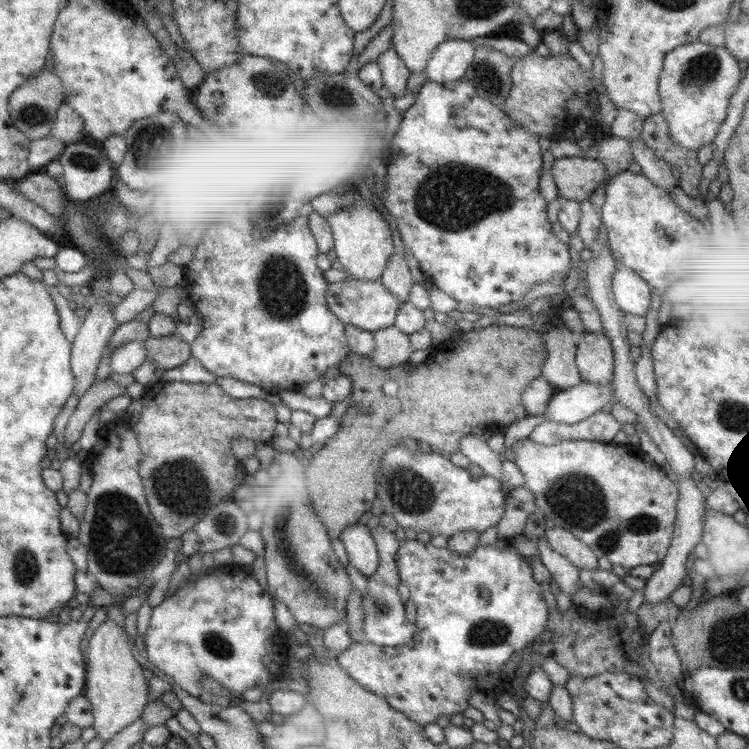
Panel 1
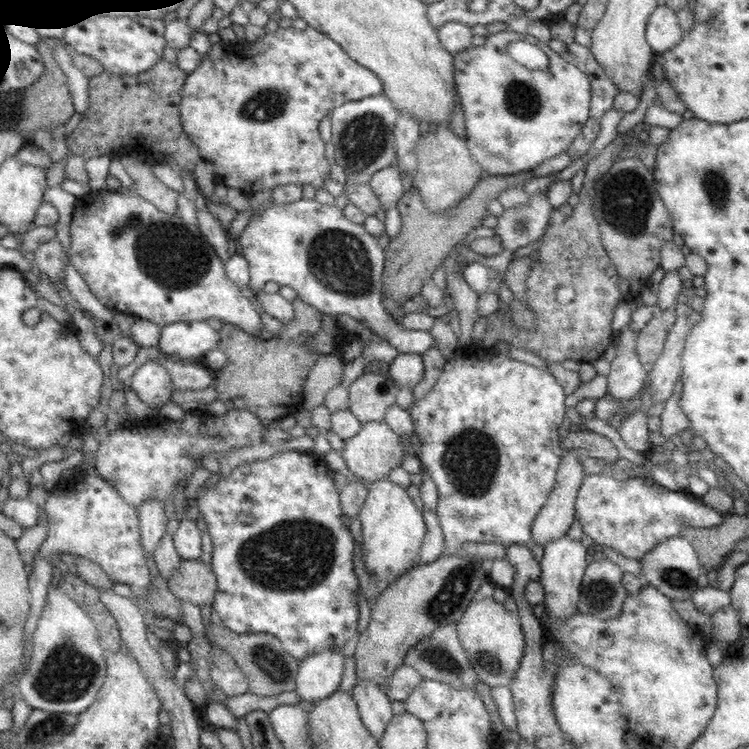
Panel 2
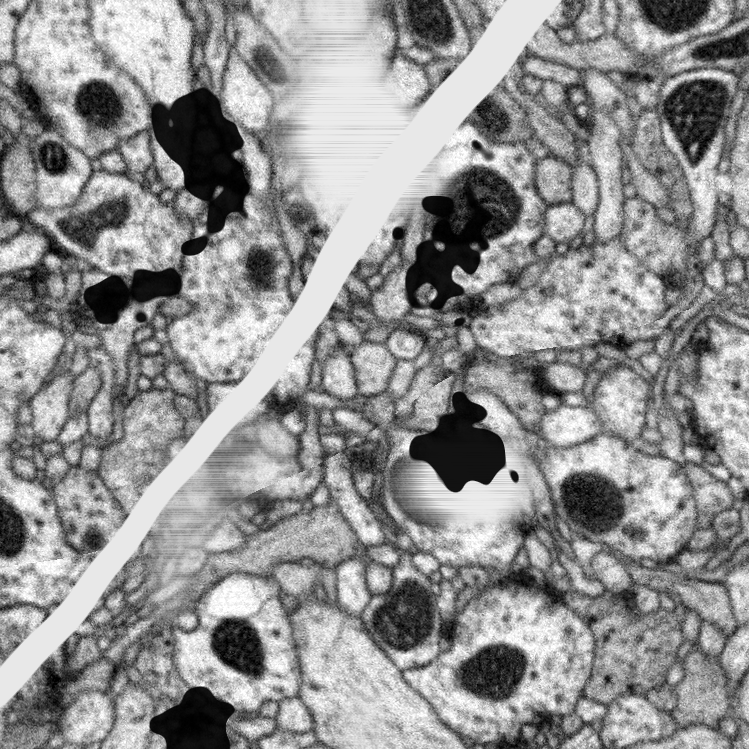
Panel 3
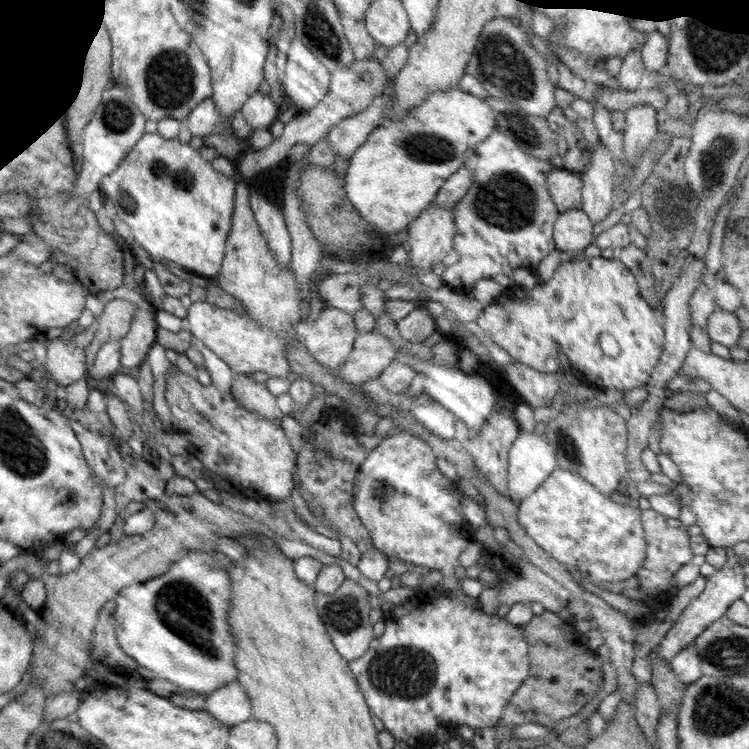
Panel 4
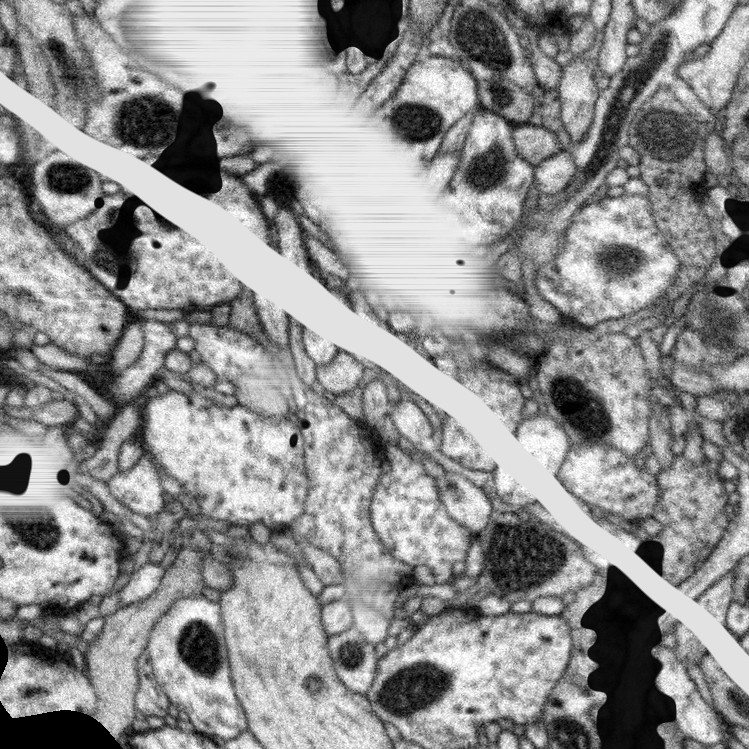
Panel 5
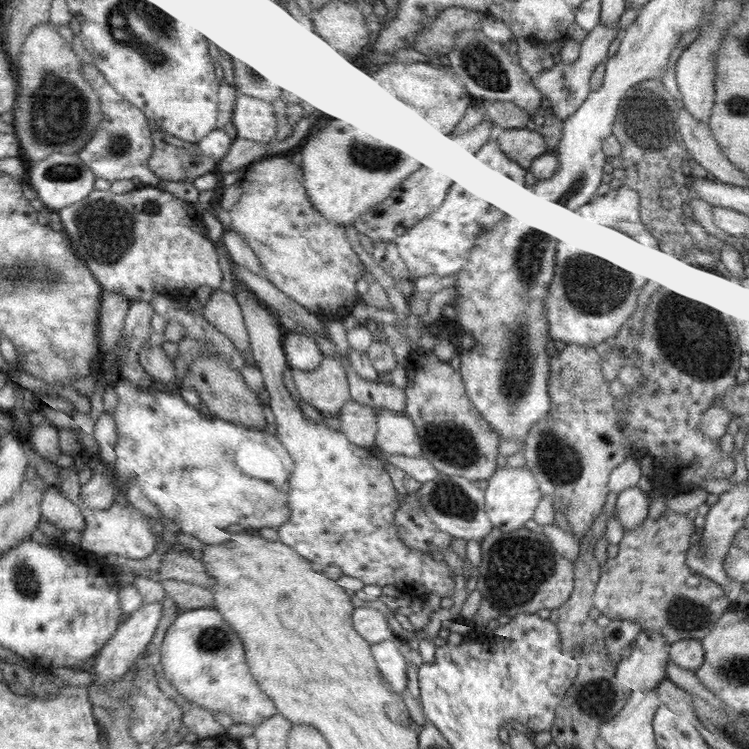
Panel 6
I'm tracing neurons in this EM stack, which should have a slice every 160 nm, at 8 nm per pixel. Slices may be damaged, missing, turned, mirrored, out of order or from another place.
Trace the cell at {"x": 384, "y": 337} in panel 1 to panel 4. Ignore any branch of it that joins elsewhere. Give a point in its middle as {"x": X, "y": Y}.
{"x": 371, "y": 357}

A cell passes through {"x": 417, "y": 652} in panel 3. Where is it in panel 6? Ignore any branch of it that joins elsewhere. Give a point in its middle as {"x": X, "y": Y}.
{"x": 391, "y": 664}

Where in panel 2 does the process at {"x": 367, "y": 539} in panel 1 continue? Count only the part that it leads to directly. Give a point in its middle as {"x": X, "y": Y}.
{"x": 387, "y": 185}

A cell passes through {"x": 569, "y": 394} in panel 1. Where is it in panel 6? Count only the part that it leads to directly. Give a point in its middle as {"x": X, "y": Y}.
{"x": 510, "y": 495}

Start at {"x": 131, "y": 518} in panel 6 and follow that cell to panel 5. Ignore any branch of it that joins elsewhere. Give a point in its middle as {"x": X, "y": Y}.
{"x": 139, "y": 491}

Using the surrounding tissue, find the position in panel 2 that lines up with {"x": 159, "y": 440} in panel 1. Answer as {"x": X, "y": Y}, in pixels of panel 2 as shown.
{"x": 588, "y": 303}

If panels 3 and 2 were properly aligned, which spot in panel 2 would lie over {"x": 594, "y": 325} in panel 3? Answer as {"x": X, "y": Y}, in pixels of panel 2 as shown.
{"x": 157, "y": 443}

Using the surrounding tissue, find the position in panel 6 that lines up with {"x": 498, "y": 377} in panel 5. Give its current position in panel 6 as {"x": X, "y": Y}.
{"x": 481, "y": 410}

